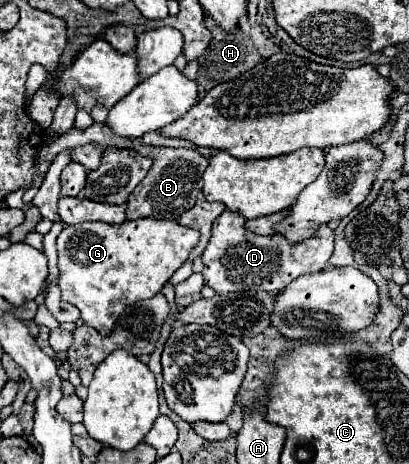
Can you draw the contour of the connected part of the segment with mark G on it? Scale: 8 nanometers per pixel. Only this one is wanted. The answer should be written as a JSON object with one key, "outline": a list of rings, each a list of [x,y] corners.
{"outline":[[[128,220],[124,224],[104,224],[104,222],[82,222],[66,226],[56,244],[58,244],[58,268],[60,268],[60,290],[62,300],[70,302],[80,310],[84,324],[98,330],[102,336],[112,334],[116,320],[122,316],[122,310],[138,300],[156,296],[170,276],[186,262],[190,250],[198,244],[198,230],[180,226],[176,220]]]}

